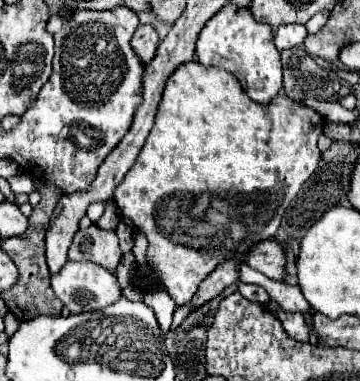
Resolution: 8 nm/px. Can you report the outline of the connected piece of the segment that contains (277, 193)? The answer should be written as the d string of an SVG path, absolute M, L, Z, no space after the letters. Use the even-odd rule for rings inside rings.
M188 62L188 64L182 64L182 66L178 66L174 70L174 74L168 78L168 84L166 84L164 94L162 94L162 102L160 102L160 108L158 108L158 114L156 114L156 124L152 126L150 136L146 138L146 144L144 144L138 160L128 170L128 174L124 176L124 180L118 184L118 188L114 192L114 202L118 204L120 214L126 216L126 218L130 218L132 224L148 236L148 254L146 254L146 258L152 264L152 268L156 268L156 272L162 278L168 294L172 296L172 300L178 306L188 304L192 300L192 296L196 294L200 282L218 264L222 264L226 260L240 260L240 258L244 258L246 250L250 246L254 246L256 242L274 238L274 234L276 234L276 230L280 226L280 218L282 218L284 210L296 198L296 194L302 188L302 184L318 168L320 150L318 150L316 142L318 142L318 136L324 130L324 124L326 124L326 120L314 108L308 108L304 104L296 104L290 98L286 98L284 94L278 94L270 104L258 104L258 102L250 100L248 94L242 90L240 82L230 72L226 72L222 68L202 66L200 62ZM232 218L238 218L240 224L244 226L244 230L232 230Z

